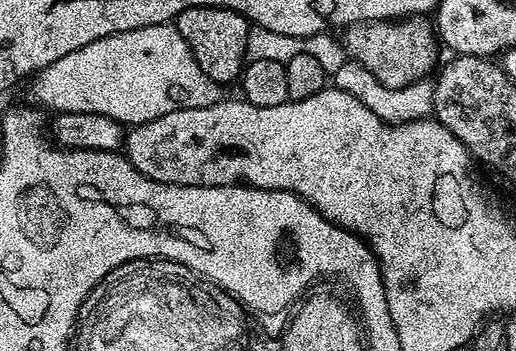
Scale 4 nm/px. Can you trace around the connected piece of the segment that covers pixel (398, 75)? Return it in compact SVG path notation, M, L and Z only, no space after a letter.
M408 16L401 20L369 20L367 24L351 24L345 29L342 44L353 63L364 66L389 88L403 88L418 80L427 79L439 67L440 40L436 28L422 16Z

